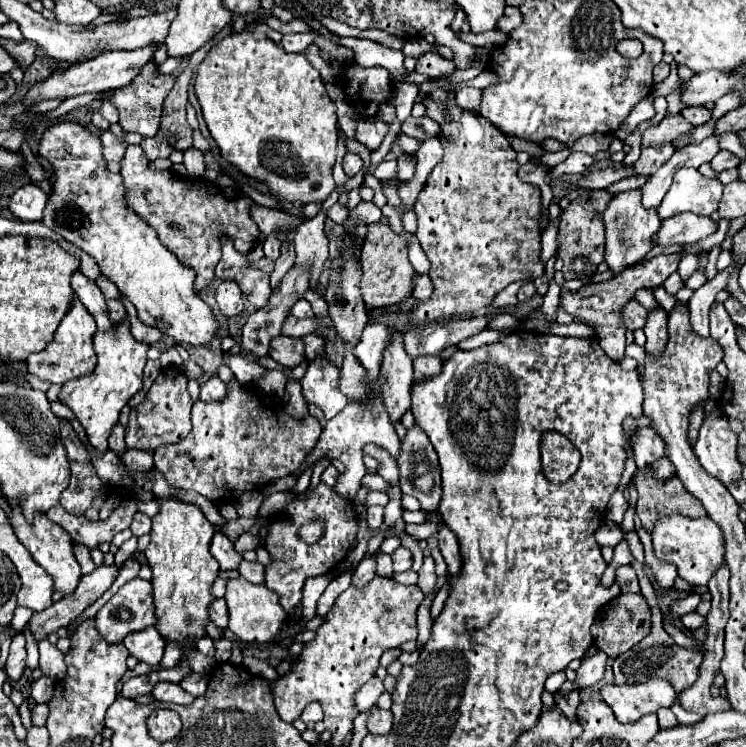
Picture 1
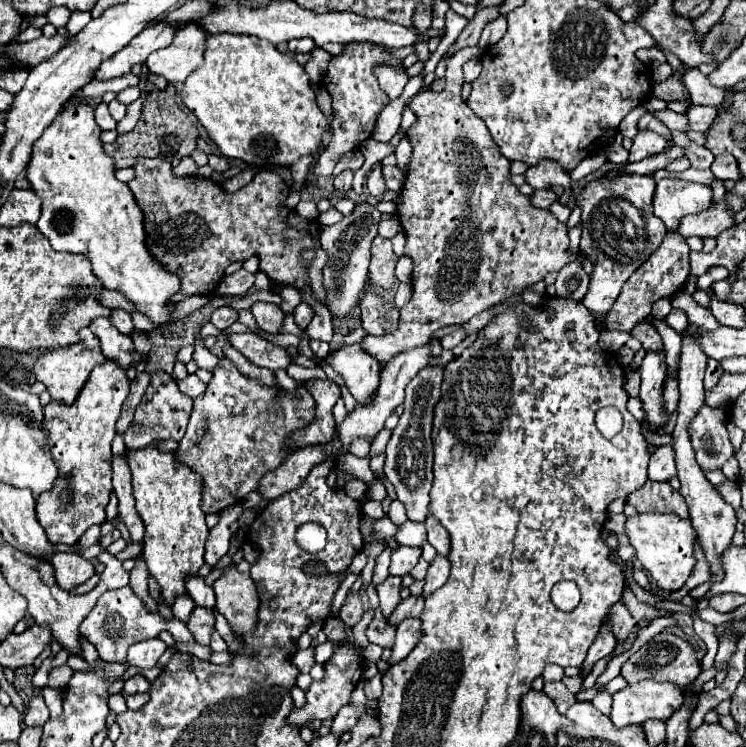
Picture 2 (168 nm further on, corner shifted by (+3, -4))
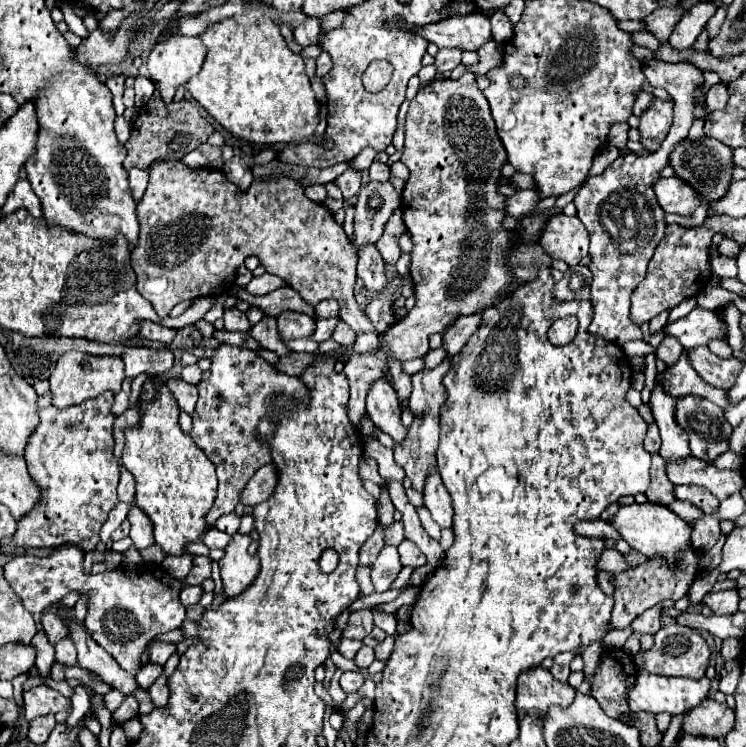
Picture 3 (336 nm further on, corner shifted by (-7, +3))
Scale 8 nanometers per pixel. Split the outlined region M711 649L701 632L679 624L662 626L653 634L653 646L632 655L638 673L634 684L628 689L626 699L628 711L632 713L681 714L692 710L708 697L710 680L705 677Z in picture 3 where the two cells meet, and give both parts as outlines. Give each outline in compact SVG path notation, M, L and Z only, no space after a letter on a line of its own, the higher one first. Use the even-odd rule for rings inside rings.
M677 621L671 625L662 626L653 634L653 646L648 650L640 650L632 655L635 668L638 671L647 671L651 674L665 677L685 677L699 680L705 677L711 656L711 649L702 638L701 632L679 624Z
M638 671L634 684L628 689L626 699L628 711L632 713L668 713L671 715L681 714L692 710L708 697L710 680L707 677L699 680L685 677L665 677L647 671Z

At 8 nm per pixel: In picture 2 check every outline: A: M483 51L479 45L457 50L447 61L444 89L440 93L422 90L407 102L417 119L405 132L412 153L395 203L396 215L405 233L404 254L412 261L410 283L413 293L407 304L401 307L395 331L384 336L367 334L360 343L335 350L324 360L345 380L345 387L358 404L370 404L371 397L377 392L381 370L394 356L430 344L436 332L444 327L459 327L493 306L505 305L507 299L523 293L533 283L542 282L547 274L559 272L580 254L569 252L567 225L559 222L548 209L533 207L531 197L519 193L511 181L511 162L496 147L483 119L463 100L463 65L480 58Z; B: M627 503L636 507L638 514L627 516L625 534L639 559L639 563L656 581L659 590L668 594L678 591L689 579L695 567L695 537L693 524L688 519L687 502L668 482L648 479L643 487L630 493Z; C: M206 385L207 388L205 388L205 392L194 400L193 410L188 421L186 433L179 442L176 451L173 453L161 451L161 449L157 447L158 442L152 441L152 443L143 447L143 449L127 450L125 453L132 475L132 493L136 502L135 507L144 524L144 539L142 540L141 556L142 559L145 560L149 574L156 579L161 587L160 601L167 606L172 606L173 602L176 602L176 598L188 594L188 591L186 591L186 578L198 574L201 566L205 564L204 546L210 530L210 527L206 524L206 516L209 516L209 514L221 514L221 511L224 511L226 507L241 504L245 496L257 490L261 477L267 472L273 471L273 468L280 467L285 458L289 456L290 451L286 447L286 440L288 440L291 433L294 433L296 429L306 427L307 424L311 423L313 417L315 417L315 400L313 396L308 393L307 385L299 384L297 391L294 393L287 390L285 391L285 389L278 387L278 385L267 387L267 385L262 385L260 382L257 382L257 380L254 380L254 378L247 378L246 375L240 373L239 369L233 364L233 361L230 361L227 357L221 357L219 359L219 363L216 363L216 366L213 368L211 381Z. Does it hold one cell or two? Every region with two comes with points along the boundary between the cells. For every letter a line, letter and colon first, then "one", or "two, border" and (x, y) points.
A: two, border (360, 343), (359, 345), (381, 368)
B: two, border (638, 513), (671, 512), (680, 517), (687, 518)
C: two, border (174, 452), (177, 459), (190, 466), (201, 477), (203, 489), (200, 506), (206, 515)

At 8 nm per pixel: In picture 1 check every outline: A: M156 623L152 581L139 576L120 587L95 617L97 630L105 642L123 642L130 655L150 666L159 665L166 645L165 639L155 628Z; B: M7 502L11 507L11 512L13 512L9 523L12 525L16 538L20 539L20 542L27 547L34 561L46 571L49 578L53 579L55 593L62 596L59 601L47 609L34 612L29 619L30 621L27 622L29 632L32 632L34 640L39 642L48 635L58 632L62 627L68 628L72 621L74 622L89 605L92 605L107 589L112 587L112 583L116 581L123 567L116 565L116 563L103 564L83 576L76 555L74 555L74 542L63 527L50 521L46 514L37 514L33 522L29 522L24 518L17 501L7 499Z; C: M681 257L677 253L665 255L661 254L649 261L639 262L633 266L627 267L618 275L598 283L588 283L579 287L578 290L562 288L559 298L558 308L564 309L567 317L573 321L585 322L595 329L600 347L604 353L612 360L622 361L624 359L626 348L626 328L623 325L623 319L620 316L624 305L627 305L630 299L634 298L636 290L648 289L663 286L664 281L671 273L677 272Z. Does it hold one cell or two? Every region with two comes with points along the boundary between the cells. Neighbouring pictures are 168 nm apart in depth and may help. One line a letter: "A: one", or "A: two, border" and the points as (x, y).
A: two, border (154, 626), (150, 625), (143, 629), (131, 631), (123, 638), (123, 641)
B: two, border (83, 576), (73, 592), (62, 597)
C: one

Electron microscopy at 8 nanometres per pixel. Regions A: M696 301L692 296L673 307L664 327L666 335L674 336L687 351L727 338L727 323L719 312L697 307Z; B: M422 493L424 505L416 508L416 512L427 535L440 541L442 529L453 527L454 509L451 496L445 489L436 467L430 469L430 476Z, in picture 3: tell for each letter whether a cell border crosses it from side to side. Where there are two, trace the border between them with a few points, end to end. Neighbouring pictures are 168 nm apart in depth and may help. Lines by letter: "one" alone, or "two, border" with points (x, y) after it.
A: two, border (696, 307), (682, 317), (668, 324)
B: two, border (424, 504), (432, 519), (442, 528)

